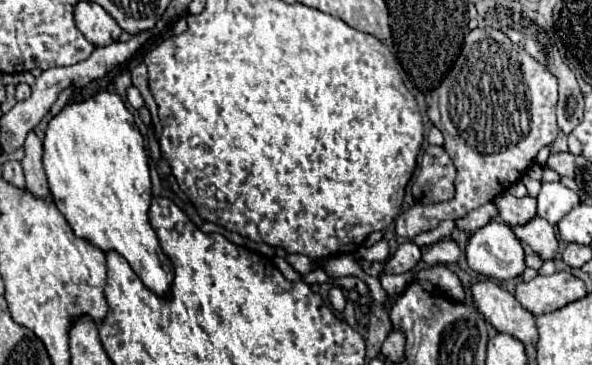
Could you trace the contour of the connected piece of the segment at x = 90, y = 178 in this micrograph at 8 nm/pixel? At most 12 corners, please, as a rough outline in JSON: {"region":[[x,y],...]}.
{"region":[[100,92],[48,122],[44,170],[72,232],[160,298],[144,138]]}

